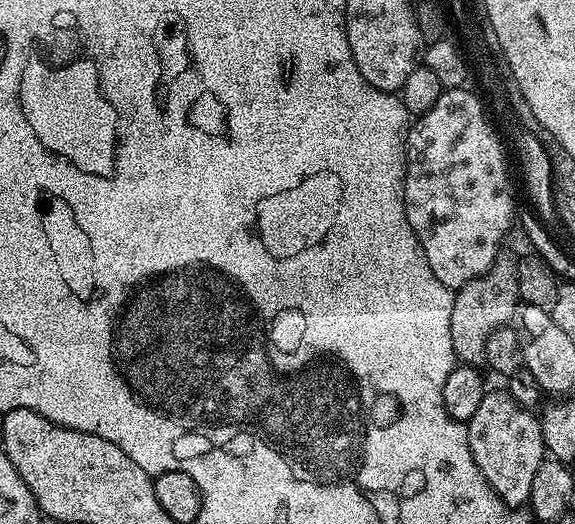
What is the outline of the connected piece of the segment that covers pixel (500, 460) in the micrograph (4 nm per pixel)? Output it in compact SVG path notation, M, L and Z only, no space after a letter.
M488 392L477 412L466 423L469 448L481 476L499 494L504 506L523 508L531 501L533 476L545 460L543 427L532 411L525 409L506 392Z

